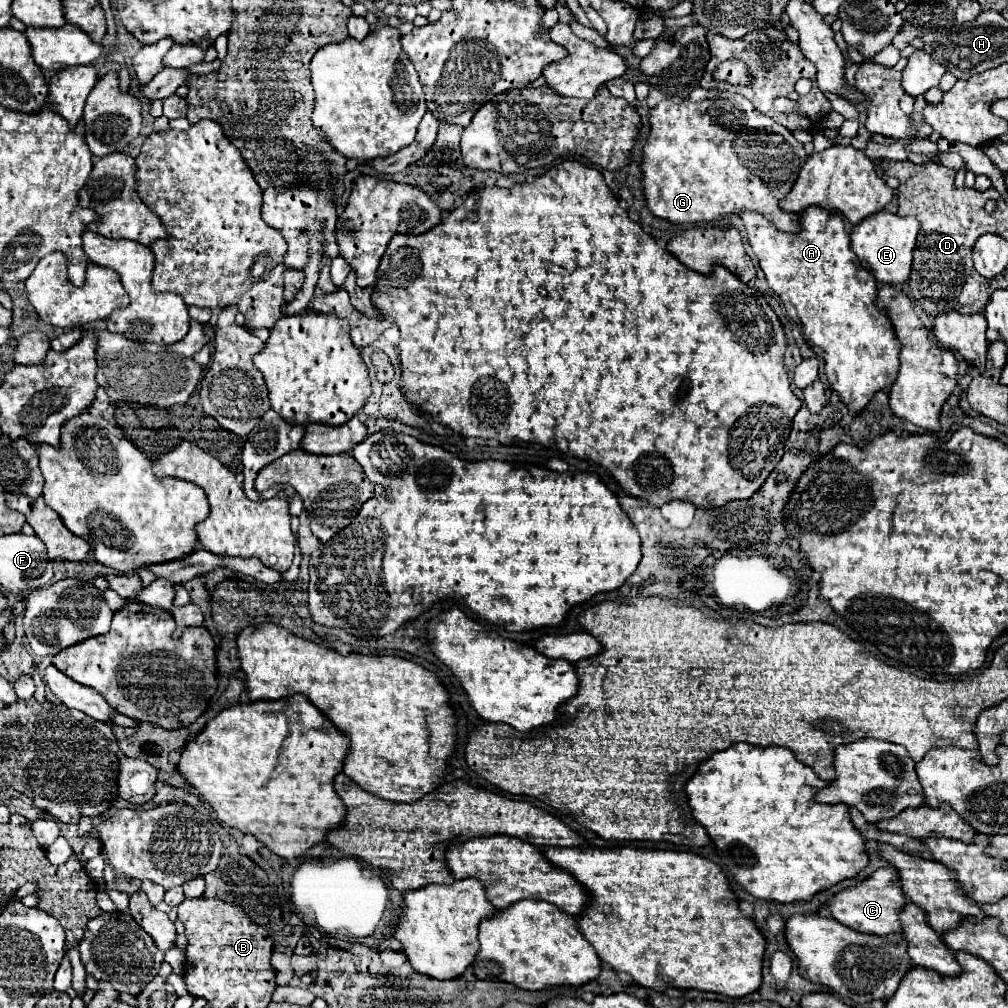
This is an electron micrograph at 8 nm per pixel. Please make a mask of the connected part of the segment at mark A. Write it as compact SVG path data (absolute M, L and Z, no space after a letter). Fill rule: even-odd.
M811 205L803 213L797 213L797 221L801 227L799 233L779 231L771 221L767 221L761 213L755 211L743 211L741 221L745 225L749 245L753 247L753 253L759 259L769 287L781 297L785 307L795 307L807 343L818 357L825 359L825 375L829 379L831 389L839 393L839 397L845 405L849 405L851 411L861 411L875 395L875 391L889 389L891 381L895 381L899 371L901 345L893 335L893 327L887 315L875 307L877 281L867 269L861 267L859 259L851 251L845 219L839 213L827 211L819 205Z

